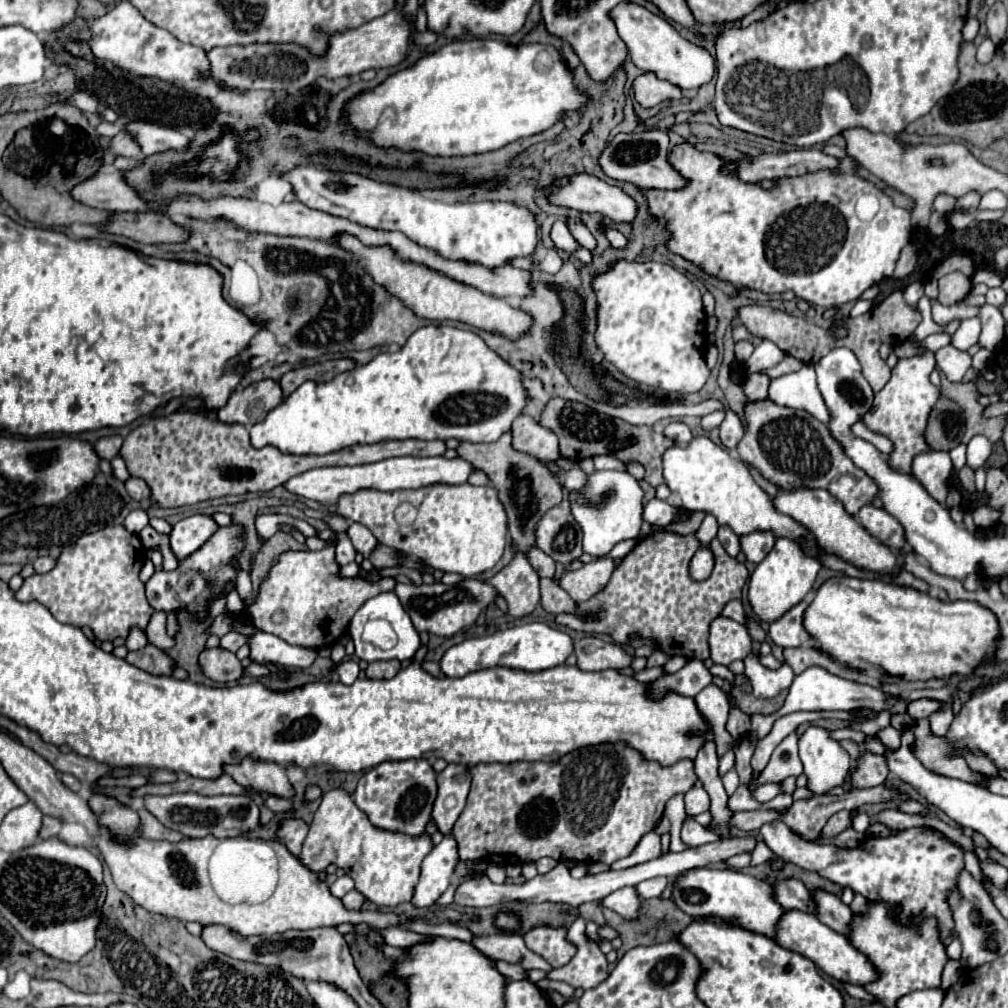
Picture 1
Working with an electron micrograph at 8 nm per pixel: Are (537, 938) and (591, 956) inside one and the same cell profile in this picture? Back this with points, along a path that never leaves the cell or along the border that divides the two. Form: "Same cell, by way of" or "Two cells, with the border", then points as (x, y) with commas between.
Two cells, with the border (555, 968), (564, 967), (576, 954), (576, 947), (566, 939), (567, 928)

